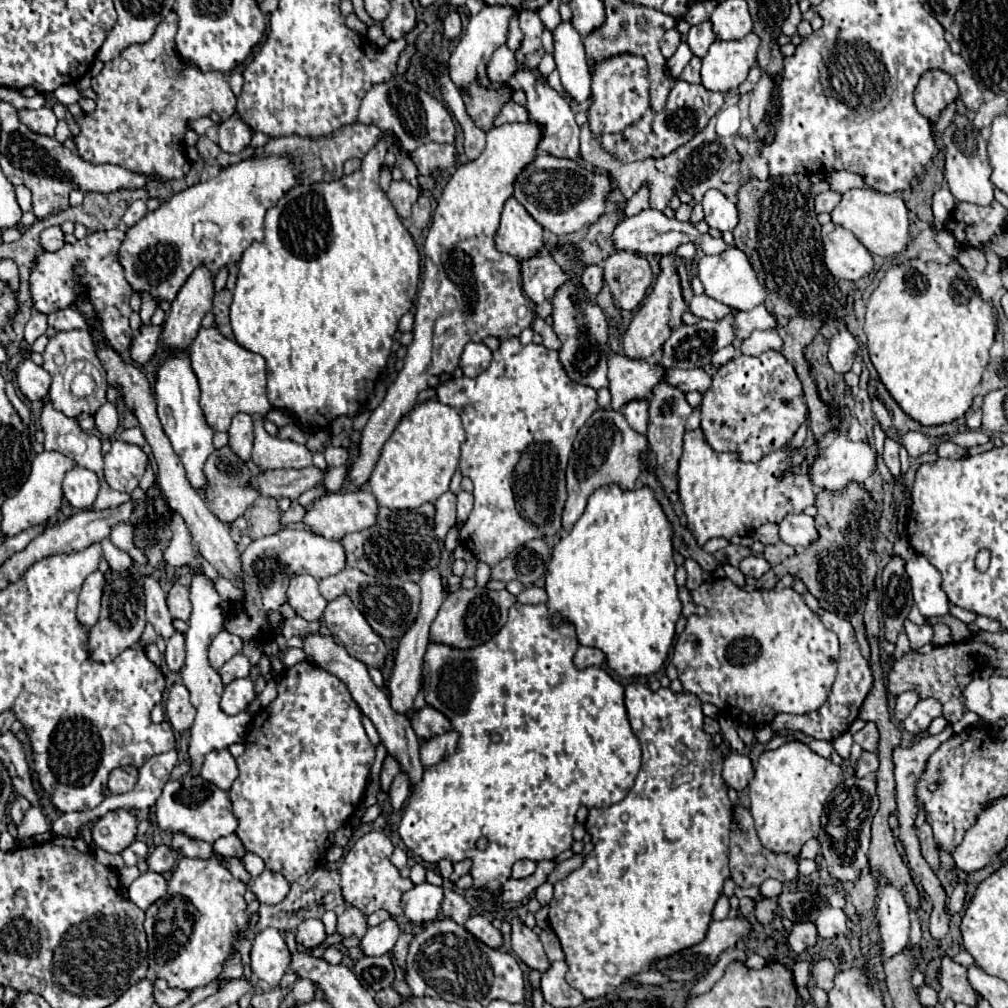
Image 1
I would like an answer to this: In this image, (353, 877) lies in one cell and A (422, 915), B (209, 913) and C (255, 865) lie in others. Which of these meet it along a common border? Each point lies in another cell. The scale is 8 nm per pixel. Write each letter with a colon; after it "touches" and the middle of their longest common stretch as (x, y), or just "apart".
A: touches (401, 900)
B: apart
C: apart

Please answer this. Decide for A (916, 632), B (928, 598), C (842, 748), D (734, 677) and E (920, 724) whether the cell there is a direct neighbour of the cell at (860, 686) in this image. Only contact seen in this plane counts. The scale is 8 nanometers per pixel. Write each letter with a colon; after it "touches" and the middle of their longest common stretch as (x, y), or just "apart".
A: apart
B: apart
C: touches (840, 734)
D: touches (833, 680)
E: apart

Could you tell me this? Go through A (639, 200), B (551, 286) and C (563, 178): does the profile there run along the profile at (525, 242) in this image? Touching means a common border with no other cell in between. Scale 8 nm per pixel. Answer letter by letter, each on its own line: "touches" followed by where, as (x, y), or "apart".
A: apart
B: touches (531, 256)
C: touches (529, 213)

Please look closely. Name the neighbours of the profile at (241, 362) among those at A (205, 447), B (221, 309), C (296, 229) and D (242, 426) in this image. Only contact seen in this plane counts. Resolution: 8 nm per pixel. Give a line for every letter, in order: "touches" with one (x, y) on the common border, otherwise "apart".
A: touches (200, 392)
B: touches (222, 333)
C: touches (265, 365)
D: touches (239, 412)

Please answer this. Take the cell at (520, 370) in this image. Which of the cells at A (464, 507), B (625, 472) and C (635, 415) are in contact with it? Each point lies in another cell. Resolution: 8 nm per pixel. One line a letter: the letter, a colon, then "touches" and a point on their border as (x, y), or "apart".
A: touches (471, 510)
B: touches (567, 466)
C: apart

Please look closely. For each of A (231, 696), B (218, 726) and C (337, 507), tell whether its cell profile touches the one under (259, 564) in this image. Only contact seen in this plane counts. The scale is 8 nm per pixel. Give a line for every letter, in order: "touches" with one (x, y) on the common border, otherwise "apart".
A: apart
B: touches (226, 621)
C: touches (322, 534)

